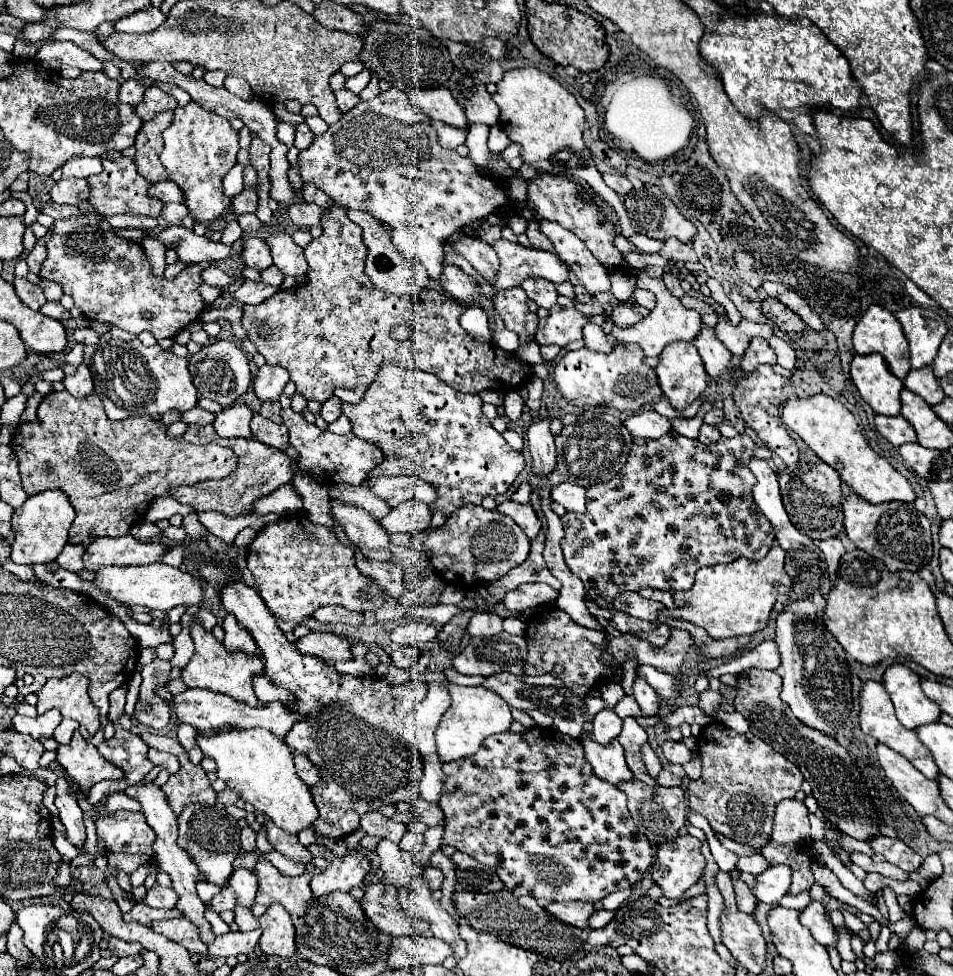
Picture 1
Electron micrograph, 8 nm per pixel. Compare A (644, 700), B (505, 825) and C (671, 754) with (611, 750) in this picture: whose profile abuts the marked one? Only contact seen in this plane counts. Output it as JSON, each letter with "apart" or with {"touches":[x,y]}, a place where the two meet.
{"A":"apart","B":{"touches":[592,767]},"C":"apart"}

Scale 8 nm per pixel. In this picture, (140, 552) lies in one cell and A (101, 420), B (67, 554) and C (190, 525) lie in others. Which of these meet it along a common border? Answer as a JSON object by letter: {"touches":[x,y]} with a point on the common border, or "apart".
{"A":{"touches":[112,537]},"B":{"touches":[82,559]},"C":"apart"}

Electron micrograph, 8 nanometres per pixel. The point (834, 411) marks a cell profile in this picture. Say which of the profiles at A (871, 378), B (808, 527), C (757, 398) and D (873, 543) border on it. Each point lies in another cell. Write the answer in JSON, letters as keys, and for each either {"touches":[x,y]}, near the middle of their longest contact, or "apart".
{"A":"apart","B":{"touches":[833,467]},"C":{"touches":[781,418]},"D":{"touches":[879,502]}}

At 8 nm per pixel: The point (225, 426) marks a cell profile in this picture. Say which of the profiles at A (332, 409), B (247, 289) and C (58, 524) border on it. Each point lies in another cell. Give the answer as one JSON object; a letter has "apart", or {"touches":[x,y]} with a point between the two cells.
{"A":"apart","B":"apart","C":"apart"}

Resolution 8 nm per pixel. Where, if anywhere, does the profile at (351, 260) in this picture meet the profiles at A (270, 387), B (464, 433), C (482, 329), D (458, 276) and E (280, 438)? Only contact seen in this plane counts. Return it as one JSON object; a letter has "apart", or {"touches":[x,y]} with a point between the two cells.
{"A":{"touches":[281,366]},"B":{"touches":[424,372]},"C":{"touches":[467,332]},"D":{"touches":[457,299]},"E":"apart"}

